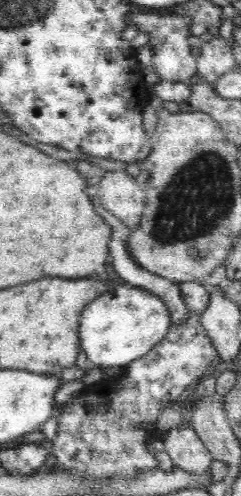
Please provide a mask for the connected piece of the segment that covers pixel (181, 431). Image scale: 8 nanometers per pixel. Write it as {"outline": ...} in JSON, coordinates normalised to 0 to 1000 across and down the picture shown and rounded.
{"outline":[[[755,853],[747,863],[714,863],[680,875],[685,905],[722,940],[809,960],[867,952],[880,915],[826,885],[817,871],[788,855]]]}

